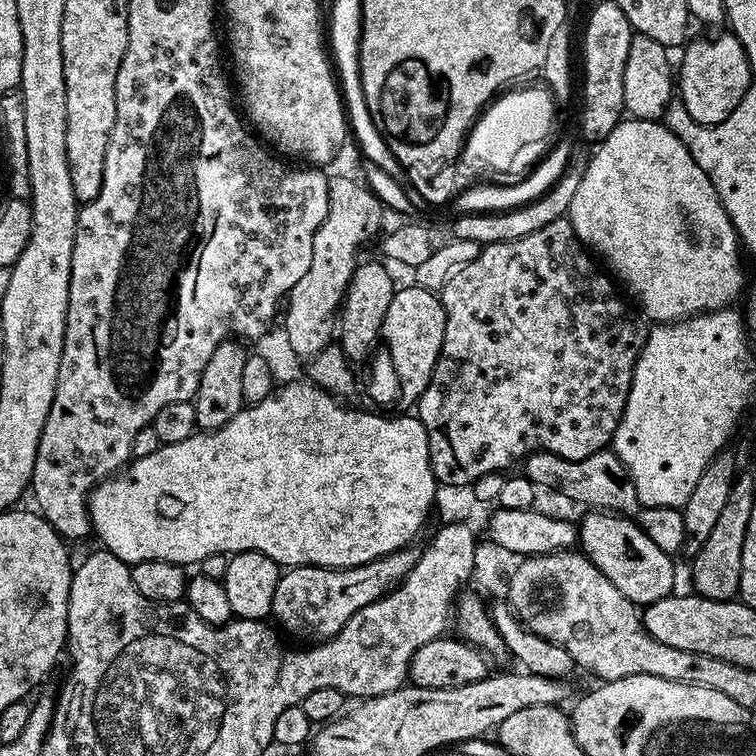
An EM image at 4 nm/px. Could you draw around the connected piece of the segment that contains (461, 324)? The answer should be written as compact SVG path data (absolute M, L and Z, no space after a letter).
M565 218L550 222L542 226L542 230L534 230L534 234L526 234L522 238L483 245L472 262L455 269L444 283L439 298L444 303L446 334L442 338L442 350L438 354L430 386L426 386L414 408L415 415L420 417L422 426L426 426L428 431L430 466L440 484L460 487L473 485L483 475L491 472L503 473L511 464L519 465L533 452L548 451L564 459L578 460L607 449L611 445L612 435L624 416L624 407L632 385L632 371L636 368L640 351L644 349L646 328L644 332L645 321L624 305L625 297L623 295L620 297L616 293L617 285L611 279L608 281L596 269L595 262L597 263L586 251L585 245L576 237L572 221Z

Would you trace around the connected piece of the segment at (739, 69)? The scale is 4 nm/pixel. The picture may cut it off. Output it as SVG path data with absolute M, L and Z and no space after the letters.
M725 34L716 36L713 40L694 40L683 49L685 52L680 64L678 60L678 100L686 106L690 118L694 118L696 124L717 124L730 118L738 102L742 102L746 90L754 83L754 74L748 65L746 50L742 50L742 42L738 42L736 36Z

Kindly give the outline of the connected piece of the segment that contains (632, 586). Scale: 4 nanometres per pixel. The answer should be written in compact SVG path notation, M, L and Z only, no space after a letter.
M592 510L587 514L578 524L579 547L596 569L622 590L627 600L637 606L647 606L673 595L672 587L676 584L673 557L660 550L635 519L611 511Z

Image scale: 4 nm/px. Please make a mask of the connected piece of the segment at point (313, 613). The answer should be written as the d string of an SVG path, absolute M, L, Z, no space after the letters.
M413 542L406 548L353 568L289 567L274 590L272 616L275 623L290 635L301 636L304 642L330 639L346 626L346 622L350 622L350 618L354 618L354 614L358 614L358 610L362 610L362 606L370 606L370 602L389 596L408 577L410 570L414 570L420 561L422 548L418 545Z

